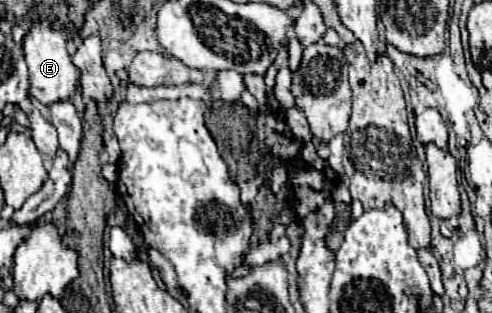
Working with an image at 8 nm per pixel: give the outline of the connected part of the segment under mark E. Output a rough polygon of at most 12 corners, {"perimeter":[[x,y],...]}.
{"perimeter":[[45,21],[25,35],[29,93],[45,107],[79,85],[65,37]]}

